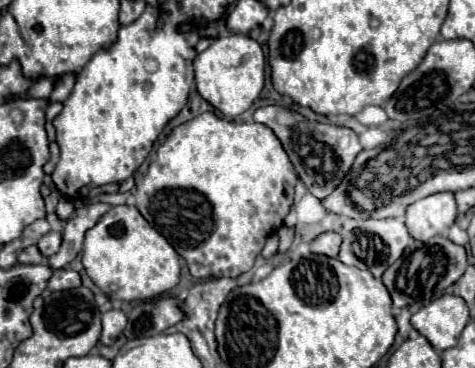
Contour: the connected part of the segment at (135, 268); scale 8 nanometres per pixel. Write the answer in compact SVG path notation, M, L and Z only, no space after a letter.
M113 205L85 233L81 263L93 283L111 299L145 301L171 291L179 283L179 255L137 211L129 205Z

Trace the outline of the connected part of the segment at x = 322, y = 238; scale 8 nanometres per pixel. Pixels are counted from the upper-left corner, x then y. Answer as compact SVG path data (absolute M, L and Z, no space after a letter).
M333 231L321 233L319 237L315 237L311 241L311 251L313 253L327 255L327 257L337 257L339 247L341 247L341 235L339 233L333 233Z

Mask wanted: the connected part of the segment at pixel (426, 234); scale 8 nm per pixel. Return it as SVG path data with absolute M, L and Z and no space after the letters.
M435 193L415 201L405 211L405 225L413 239L431 239L445 233L457 215L457 203L451 193Z

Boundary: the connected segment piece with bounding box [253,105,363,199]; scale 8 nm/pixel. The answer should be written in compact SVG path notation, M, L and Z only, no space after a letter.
M281 105L259 107L253 113L253 119L257 123L263 123L269 129L273 129L273 133L281 141L283 149L287 151L291 163L295 165L301 181L305 183L305 187L317 199L325 199L329 193L335 191L335 187L349 173L355 157L363 149L361 143L359 143L359 137L357 137L357 133L353 129L337 127L337 125L325 125L325 123L317 123L317 121L307 121L297 111L291 111L291 109L281 107Z

